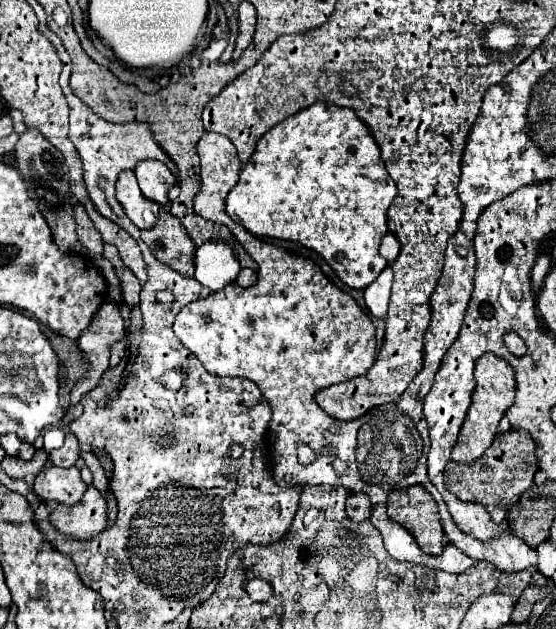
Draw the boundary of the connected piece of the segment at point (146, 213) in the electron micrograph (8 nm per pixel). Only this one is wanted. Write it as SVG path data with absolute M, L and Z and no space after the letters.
M126 170L126 172L118 174L116 198L122 204L128 218L138 228L152 228L156 224L160 204L150 202L148 198L142 196L142 192L138 188L138 182L136 182L136 176L134 176L132 170Z

